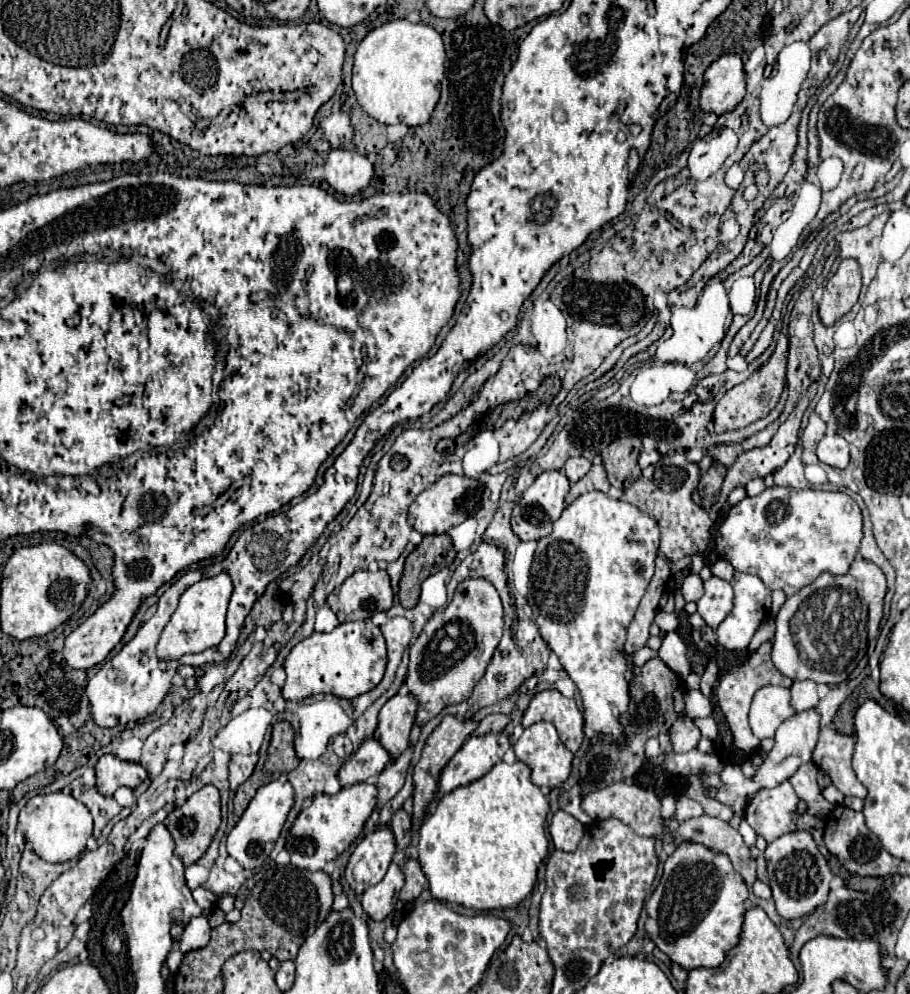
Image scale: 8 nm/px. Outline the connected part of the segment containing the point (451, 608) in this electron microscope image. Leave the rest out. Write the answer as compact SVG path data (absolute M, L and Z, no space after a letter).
M465 580L463 584L459 584L453 594L453 600L445 608L439 608L427 620L417 642L409 648L411 662L409 662L409 674L407 674L405 686L407 686L409 694L419 702L417 714L415 714L417 726L427 724L445 706L459 704L471 696L475 684L485 674L485 668L487 668L487 664L501 640L501 634L503 634L503 606L501 606L499 594L493 588L493 584L487 580Z

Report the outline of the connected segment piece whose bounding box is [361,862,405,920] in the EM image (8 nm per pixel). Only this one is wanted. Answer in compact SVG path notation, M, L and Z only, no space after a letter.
M393 862L385 874L385 878L373 888L365 890L361 896L361 906L369 914L371 920L383 920L393 910L393 900L397 890L405 884L405 876L401 868Z

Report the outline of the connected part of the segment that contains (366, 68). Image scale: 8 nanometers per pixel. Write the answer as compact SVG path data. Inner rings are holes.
M393 20L361 40L353 64L353 92L359 106L377 122L405 122L415 128L425 124L433 114L443 76L445 48L439 32L423 22L411 24L409 20Z

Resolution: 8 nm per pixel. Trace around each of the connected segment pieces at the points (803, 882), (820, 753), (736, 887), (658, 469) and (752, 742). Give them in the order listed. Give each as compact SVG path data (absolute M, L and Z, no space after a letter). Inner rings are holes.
M797 830L769 842L765 850L765 858L767 858L767 874L769 874L769 886L773 890L775 908L783 918L787 920L801 918L827 900L829 882L833 874L827 866L827 860L819 852L813 836L807 830L801 832Z
M821 728L817 746L813 750L813 764L829 774L831 782L845 794L845 796L857 796L865 798L867 790L857 780L853 768L851 768L851 756L853 756L855 736L839 734L833 728Z
M681 842L679 848L665 860L661 882L645 904L647 910L645 930L649 938L655 942L655 946L663 950L673 962L681 964L685 970L717 968L719 964L723 964L725 952L739 942L745 900L747 900L747 886L725 854L717 854L697 842Z
M679 450L673 456L663 456L657 464L651 464L643 470L641 478L623 490L621 500L635 504L639 510L647 512L659 522L661 528L661 546L659 550L673 562L683 556L703 554L711 540L711 518L709 514L693 502L691 494L699 484L699 468L685 460L685 452Z
M763 642L755 652L751 652L751 656L747 658L745 664L741 666L735 666L731 672L723 674L721 680L719 680L719 688L717 688L717 700L719 700L719 706L727 718L727 724L733 732L733 742L737 748L741 748L743 752L747 754L753 754L759 750L759 738L753 736L751 728L749 728L749 722L747 722L747 716L749 716L749 704L751 704L751 698L753 694L763 688L763 686L769 686L769 684L775 684L775 686L785 686L785 688L791 688L793 680L783 676L773 664L771 664L771 642Z

